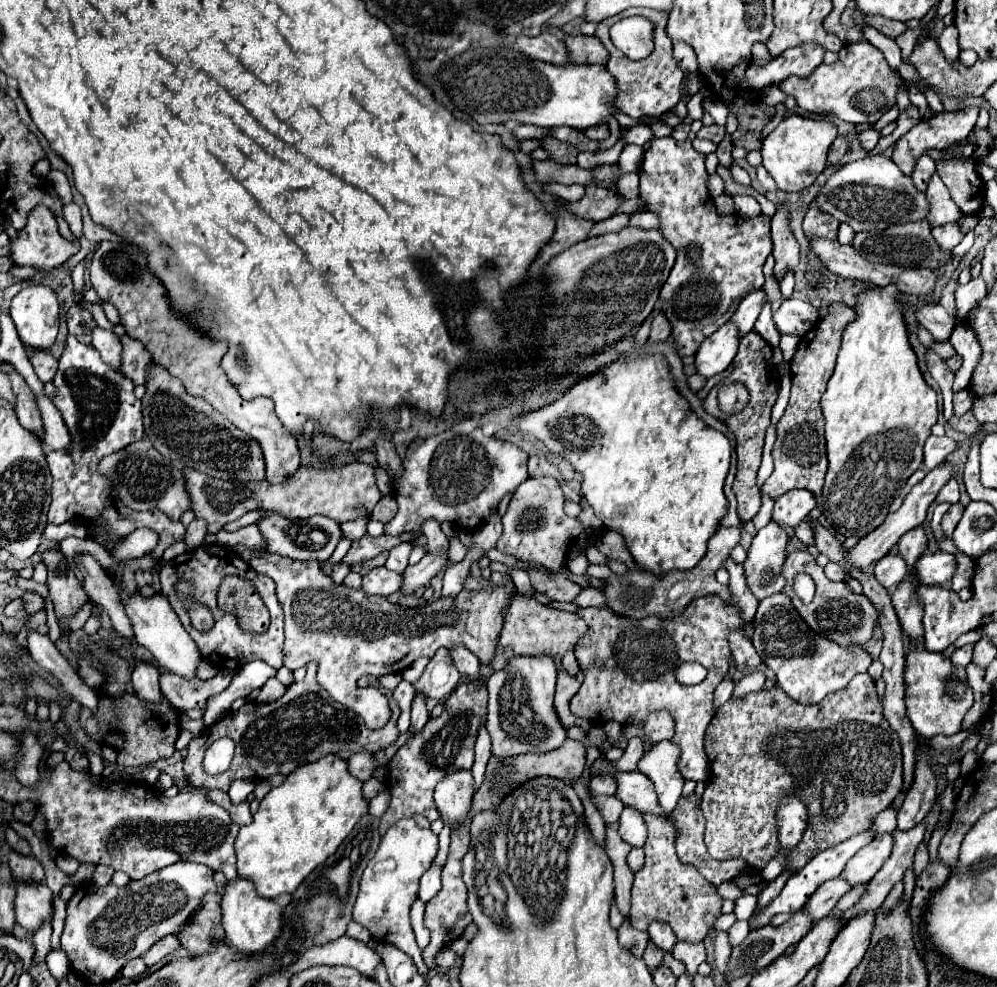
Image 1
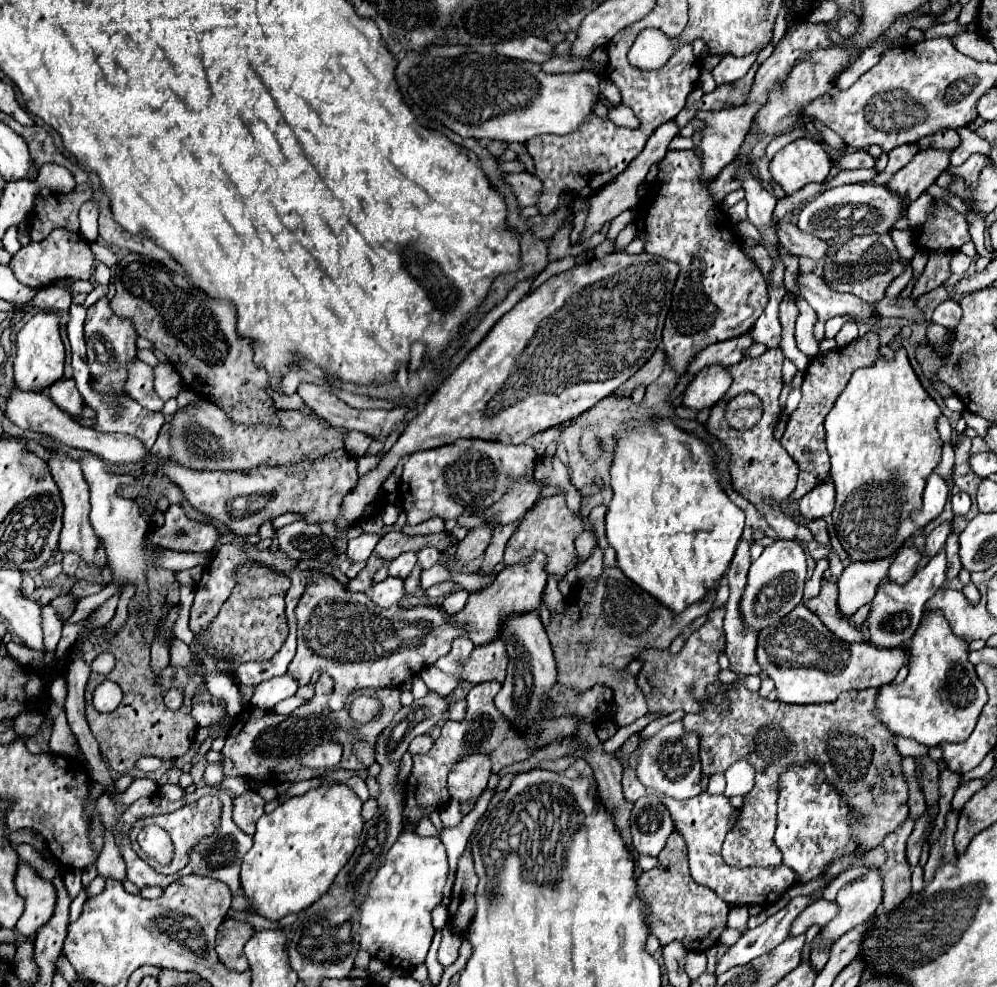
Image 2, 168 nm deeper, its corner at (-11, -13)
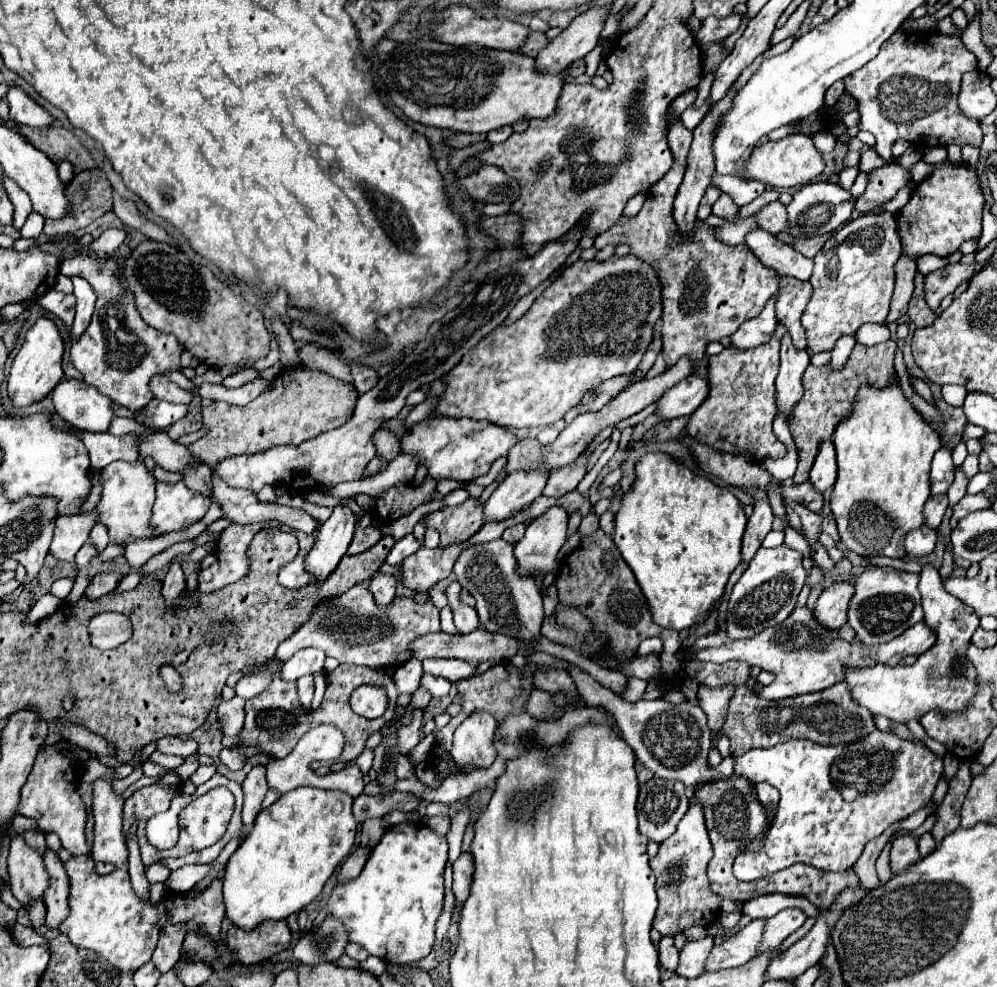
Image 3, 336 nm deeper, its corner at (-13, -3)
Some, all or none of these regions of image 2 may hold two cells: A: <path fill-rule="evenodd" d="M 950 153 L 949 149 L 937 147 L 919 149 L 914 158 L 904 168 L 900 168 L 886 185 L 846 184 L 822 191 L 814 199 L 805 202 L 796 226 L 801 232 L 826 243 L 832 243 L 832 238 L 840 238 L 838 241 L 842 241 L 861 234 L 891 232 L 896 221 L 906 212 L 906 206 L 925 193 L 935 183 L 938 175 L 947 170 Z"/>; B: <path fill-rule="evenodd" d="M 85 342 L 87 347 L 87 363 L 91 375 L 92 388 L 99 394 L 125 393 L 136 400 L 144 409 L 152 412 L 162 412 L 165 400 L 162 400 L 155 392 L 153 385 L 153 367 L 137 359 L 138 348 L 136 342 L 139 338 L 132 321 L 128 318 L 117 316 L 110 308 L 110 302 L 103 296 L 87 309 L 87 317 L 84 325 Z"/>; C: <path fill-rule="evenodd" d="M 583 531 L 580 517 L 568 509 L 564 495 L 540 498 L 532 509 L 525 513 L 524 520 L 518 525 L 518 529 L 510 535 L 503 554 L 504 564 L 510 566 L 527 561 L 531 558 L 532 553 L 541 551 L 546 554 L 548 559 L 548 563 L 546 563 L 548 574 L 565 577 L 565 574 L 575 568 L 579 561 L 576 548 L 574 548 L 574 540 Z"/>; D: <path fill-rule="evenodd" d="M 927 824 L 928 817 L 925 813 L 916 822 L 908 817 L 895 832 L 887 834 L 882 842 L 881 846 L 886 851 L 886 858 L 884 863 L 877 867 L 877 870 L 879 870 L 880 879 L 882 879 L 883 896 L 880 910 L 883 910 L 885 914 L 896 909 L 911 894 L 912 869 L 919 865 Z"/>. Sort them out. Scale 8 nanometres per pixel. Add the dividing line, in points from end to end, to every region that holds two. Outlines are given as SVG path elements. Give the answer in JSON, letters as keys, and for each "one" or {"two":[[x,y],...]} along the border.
{"A":{"two":[[885,186],[898,195],[906,205]]},"B":{"two":[[137,359],[134,359],[127,365],[126,377],[124,379],[125,392]]},"C":"one","D":{"two":[[915,822],[905,843],[905,859],[912,868]]}}

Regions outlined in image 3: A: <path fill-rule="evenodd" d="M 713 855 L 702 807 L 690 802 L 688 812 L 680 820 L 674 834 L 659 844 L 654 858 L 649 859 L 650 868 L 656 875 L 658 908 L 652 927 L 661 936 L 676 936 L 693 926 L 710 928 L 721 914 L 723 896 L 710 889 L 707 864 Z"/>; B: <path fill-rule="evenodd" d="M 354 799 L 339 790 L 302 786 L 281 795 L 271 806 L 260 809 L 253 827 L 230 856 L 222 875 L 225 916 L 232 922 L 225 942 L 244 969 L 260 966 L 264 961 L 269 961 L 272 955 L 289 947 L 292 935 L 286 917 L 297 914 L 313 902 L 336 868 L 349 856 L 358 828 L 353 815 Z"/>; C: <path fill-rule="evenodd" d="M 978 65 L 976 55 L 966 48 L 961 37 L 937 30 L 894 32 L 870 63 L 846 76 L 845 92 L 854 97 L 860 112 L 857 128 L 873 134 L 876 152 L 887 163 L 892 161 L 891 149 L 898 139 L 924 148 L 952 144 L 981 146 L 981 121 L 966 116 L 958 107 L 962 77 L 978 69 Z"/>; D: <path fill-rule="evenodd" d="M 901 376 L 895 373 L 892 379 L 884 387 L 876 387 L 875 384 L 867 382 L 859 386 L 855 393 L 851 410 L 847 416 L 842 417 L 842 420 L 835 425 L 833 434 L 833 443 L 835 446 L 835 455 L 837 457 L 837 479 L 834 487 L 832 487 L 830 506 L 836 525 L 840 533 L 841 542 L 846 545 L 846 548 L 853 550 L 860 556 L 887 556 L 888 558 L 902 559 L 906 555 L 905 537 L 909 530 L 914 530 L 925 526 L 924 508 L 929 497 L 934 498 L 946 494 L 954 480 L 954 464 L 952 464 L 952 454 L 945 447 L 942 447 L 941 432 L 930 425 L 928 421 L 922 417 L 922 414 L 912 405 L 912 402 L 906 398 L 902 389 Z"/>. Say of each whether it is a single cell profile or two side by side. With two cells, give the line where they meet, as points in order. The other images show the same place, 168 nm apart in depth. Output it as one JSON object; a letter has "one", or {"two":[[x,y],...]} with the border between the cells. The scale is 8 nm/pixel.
{"A":"one","B":{"two":[[284,920],[264,919],[251,929],[245,929],[232,924]]},"C":"one","D":{"two":[[942,447],[933,454],[930,463],[928,473],[930,496]]}}

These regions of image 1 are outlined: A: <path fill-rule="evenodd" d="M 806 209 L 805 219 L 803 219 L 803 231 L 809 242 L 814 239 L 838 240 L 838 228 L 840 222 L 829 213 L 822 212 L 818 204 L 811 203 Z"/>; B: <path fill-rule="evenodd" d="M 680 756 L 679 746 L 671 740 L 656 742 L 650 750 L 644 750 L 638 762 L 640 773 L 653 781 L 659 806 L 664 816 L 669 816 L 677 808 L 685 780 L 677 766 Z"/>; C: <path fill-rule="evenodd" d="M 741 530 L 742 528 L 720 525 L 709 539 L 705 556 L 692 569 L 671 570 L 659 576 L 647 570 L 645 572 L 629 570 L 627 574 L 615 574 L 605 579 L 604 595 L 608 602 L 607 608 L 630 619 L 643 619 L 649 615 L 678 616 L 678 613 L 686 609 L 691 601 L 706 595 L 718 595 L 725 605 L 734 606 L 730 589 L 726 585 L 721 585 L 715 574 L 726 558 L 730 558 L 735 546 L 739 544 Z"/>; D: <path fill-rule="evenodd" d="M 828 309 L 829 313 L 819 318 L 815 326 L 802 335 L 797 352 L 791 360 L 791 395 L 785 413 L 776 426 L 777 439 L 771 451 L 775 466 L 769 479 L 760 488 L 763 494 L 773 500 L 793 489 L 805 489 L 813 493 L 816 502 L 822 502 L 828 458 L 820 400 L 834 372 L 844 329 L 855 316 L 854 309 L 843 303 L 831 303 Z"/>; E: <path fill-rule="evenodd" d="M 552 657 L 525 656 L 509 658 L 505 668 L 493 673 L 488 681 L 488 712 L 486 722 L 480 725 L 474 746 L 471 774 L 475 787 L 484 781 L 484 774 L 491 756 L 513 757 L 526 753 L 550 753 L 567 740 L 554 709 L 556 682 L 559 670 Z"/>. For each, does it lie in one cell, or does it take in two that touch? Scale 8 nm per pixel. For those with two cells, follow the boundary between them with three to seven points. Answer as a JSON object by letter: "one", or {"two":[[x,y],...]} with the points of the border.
{"A":"one","B":"one","C":"one","D":"one","E":{"two":[[485,723],[490,736],[492,755]]}}

